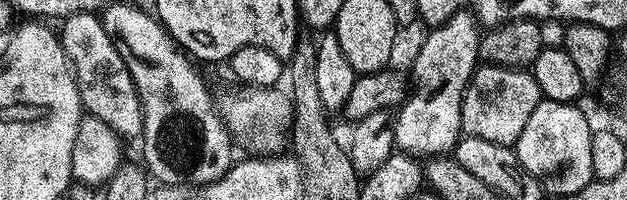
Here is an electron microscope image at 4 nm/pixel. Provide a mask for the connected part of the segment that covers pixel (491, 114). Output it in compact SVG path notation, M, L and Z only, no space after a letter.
M482 63L466 85L462 100L462 132L467 137L488 139L488 143L517 146L532 111L544 100L533 72L522 67Z

